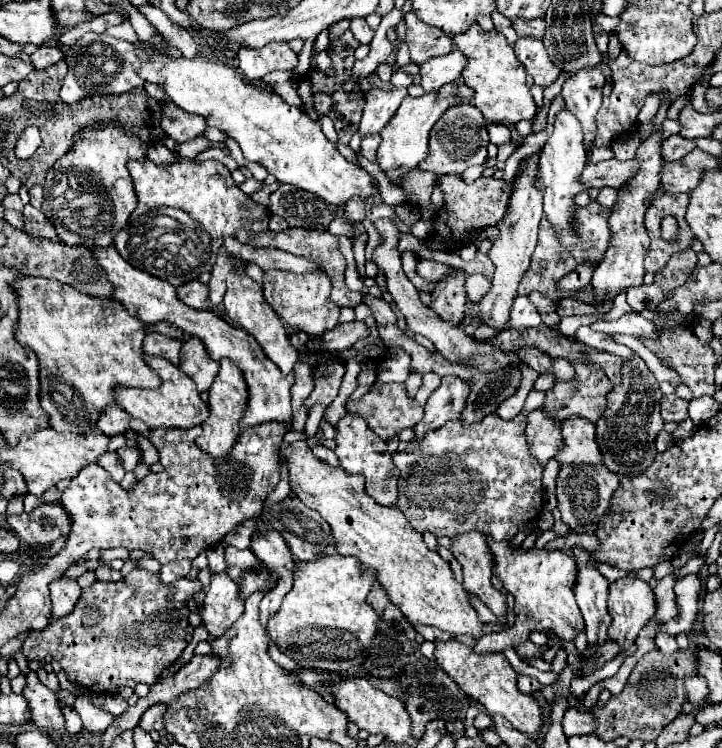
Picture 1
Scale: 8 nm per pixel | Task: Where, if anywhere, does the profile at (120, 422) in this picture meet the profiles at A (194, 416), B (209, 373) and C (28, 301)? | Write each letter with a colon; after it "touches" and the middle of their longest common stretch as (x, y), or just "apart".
A: touches (122, 409)
B: apart
C: touches (101, 412)

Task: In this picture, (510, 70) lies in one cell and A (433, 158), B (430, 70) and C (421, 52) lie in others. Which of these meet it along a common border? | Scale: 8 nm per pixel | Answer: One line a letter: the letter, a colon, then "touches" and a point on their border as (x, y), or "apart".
A: touches (479, 110)
B: touches (464, 56)
C: touches (451, 41)

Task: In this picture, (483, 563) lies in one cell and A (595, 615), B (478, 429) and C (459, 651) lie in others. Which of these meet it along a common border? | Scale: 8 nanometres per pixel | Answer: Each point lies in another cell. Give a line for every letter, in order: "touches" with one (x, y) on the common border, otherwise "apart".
A: apart
B: touches (471, 530)
C: apart

